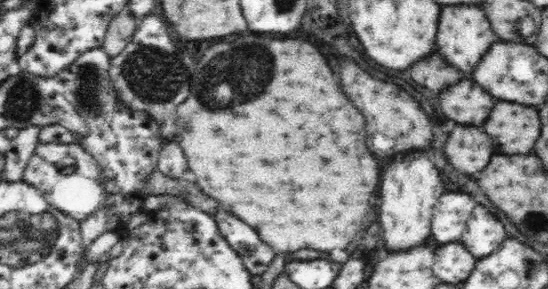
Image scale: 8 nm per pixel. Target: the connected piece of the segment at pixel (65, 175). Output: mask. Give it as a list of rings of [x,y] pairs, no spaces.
[[[38,143],[23,173],[23,180],[32,184],[47,202],[62,213],[82,221],[102,209],[106,194],[98,162],[80,145]]]

